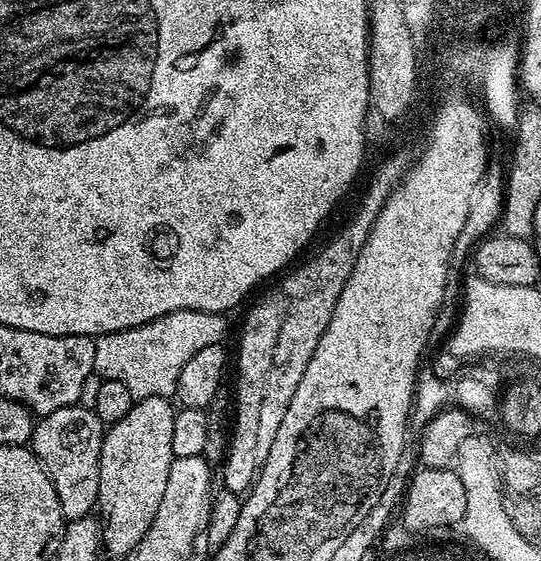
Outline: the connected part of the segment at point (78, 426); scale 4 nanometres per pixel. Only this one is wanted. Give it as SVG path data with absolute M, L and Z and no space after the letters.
M75 404L41 415L34 427L32 449L49 474L67 520L87 517L97 507L100 488L100 448L104 423L89 405Z

